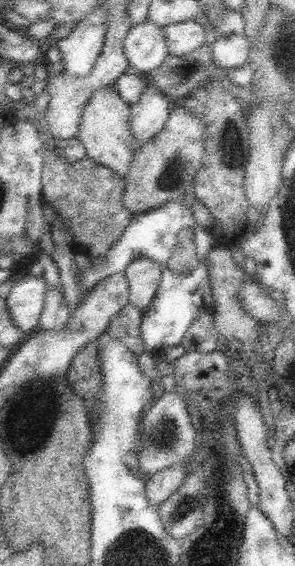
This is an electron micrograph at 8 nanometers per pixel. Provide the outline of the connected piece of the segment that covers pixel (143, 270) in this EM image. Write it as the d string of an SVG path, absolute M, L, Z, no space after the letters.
M147 257L130 261L124 270L129 285L129 303L141 312L146 311L158 294L161 265Z

